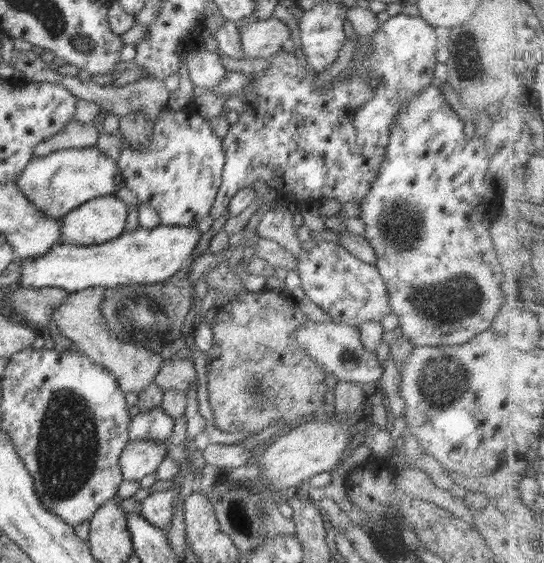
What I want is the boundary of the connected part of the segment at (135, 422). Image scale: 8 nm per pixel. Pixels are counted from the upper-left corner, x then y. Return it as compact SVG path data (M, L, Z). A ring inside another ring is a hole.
M160 406L149 411L139 412L130 419L128 432L129 441L155 440L167 447L173 431L174 419L167 415Z

